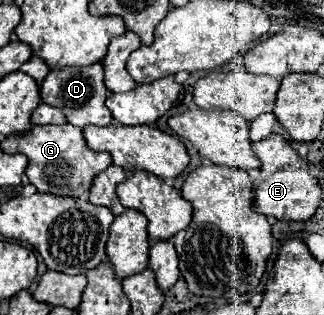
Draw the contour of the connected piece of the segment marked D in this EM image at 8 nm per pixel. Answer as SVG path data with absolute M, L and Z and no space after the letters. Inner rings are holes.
M101 62L85 66L85 68L51 68L39 90L41 100L45 104L61 108L67 116L67 122L77 128L83 128L87 124L109 126L113 122L113 116L111 116L109 108L105 106L107 88L105 88L103 78L105 78L105 70L103 70Z

